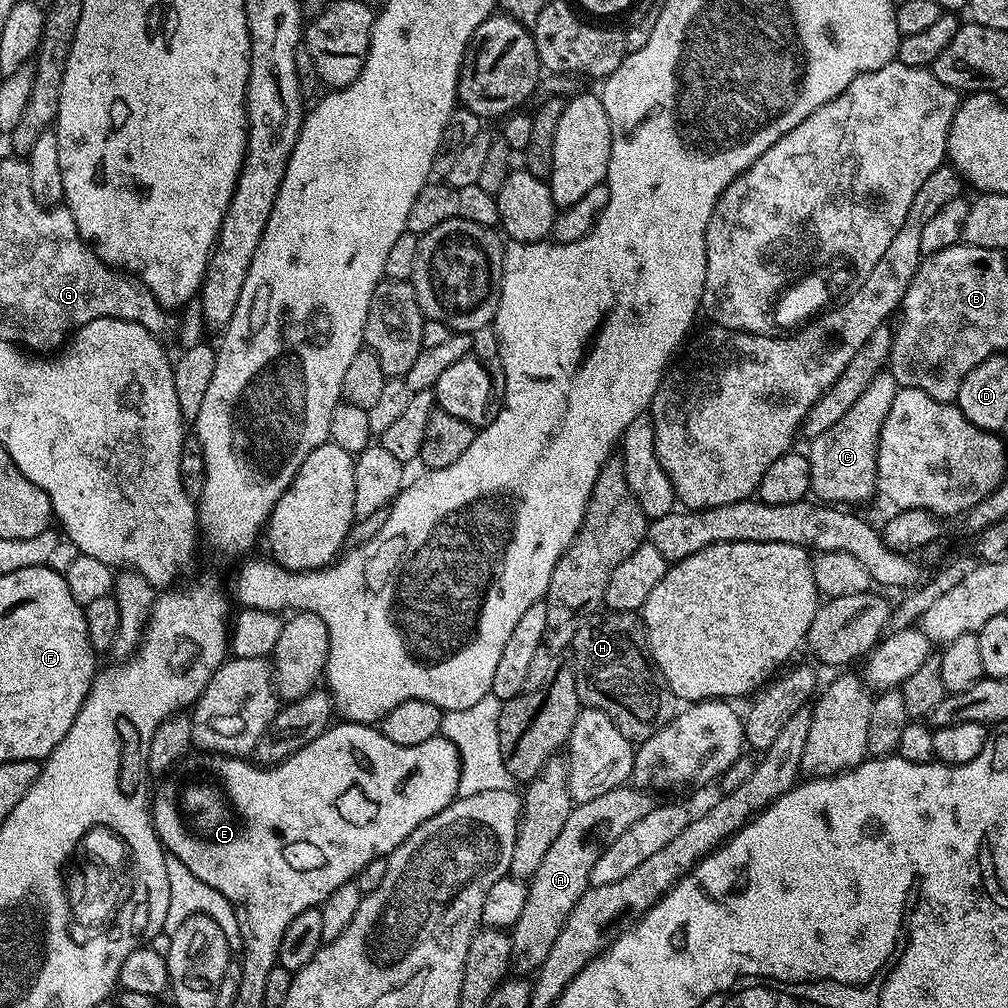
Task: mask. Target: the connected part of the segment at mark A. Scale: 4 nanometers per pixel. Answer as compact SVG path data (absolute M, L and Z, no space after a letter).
M621 786L607 791L599 798L582 804L576 804L562 831L550 846L549 852L542 858L538 870L527 883L526 904L519 920L511 929L512 959L510 970L513 975L526 976L540 968L550 954L550 947L561 933L562 926L578 900L591 887L591 878L601 854L645 815L650 807L645 793L632 790L630 786Z

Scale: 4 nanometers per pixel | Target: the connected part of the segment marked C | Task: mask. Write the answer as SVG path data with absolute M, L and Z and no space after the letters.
M884 370L874 378L865 393L851 406L838 422L834 422L829 429L811 437L812 449L807 449L806 455L810 462L810 474L812 475L812 492L821 501L833 506L856 506L863 500L871 498L878 492L877 460L880 450L880 431L890 414L890 406L894 406L894 398L898 391L896 380L891 371Z

